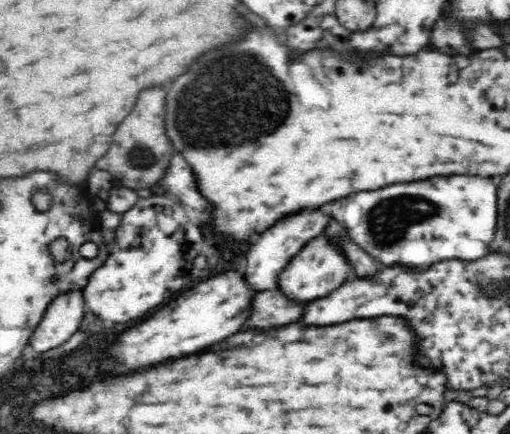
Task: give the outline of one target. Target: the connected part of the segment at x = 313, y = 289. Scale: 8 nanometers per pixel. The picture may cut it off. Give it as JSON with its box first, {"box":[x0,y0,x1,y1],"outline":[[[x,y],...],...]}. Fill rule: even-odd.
{"box":[276,235,351,303],"outline":[[[318,235],[297,251],[284,266],[279,273],[276,288],[288,301],[302,303],[328,295],[333,289],[342,286],[345,280],[350,278],[350,274],[351,270],[344,256],[337,249],[332,248],[324,237]]]}

